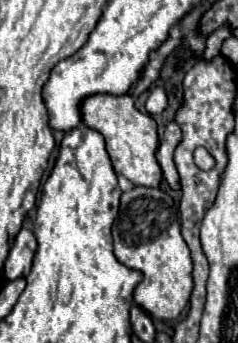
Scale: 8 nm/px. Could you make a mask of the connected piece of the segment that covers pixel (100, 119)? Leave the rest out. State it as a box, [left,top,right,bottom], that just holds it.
[82,38,181,188]

